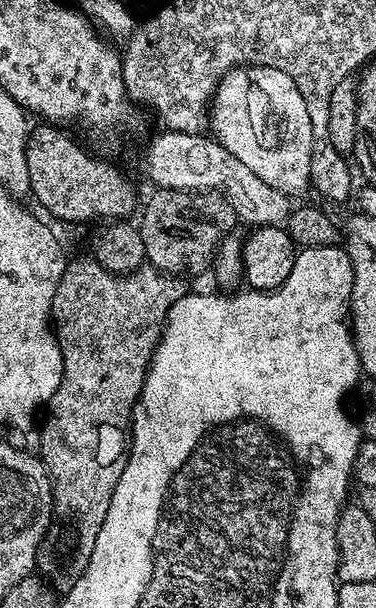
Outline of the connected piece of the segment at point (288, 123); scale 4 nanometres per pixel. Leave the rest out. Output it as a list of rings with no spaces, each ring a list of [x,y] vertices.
[[[248,66],[237,68],[224,75],[216,88],[216,95],[210,101],[211,135],[219,144],[230,152],[243,166],[254,170],[266,186],[280,190],[289,198],[311,185],[310,162],[312,161],[312,127],[310,126],[310,110],[306,110],[306,102],[294,82],[280,70]]]

